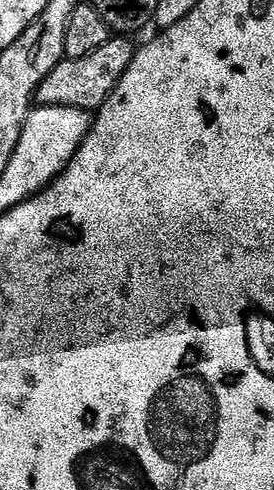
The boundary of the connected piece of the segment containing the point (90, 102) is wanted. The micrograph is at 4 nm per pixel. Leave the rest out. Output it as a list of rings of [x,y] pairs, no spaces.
[[[113,36],[97,52],[80,58],[64,57],[63,61],[41,80],[41,84],[35,93],[35,102],[39,104],[69,104],[78,110],[88,112],[98,111],[105,104],[105,100],[117,88],[121,76],[129,68],[137,49],[136,43],[127,36]]]

